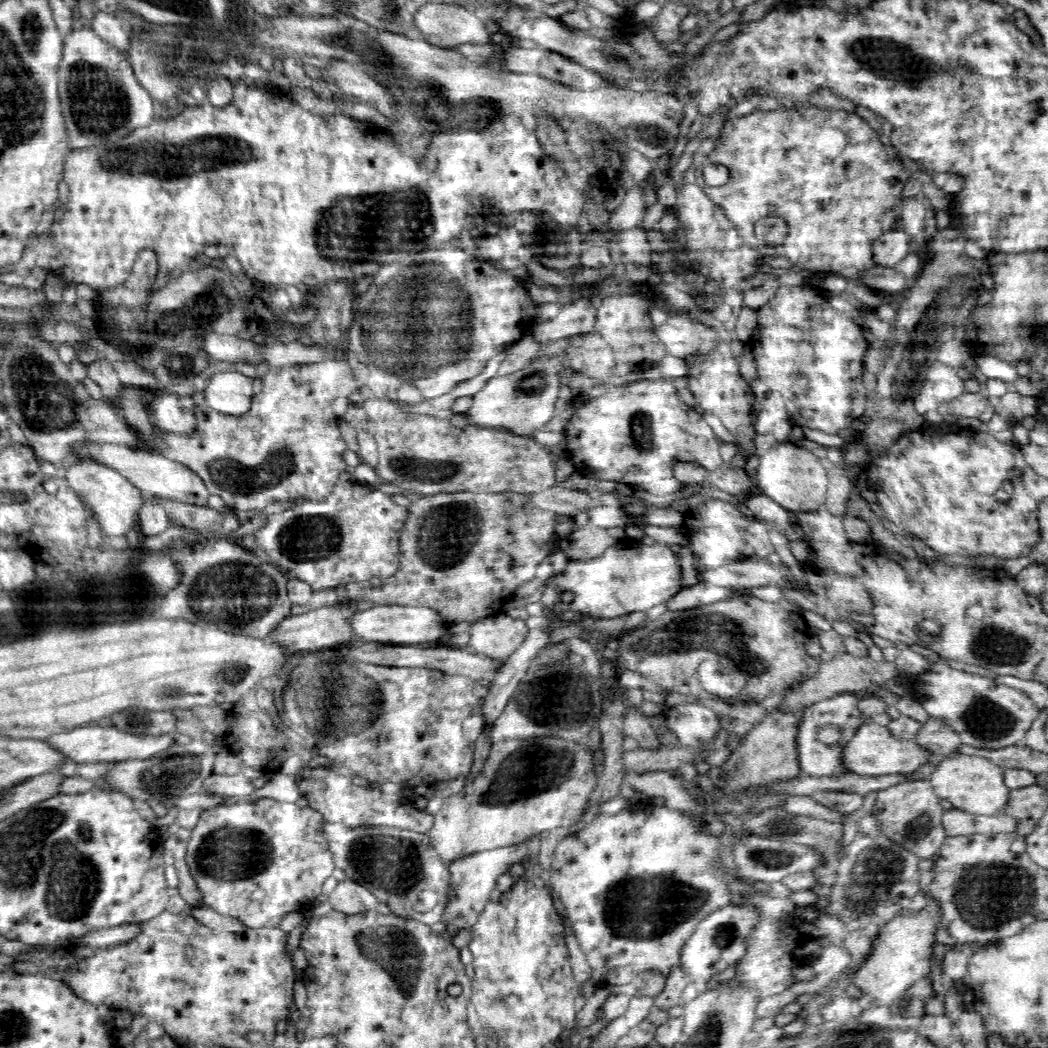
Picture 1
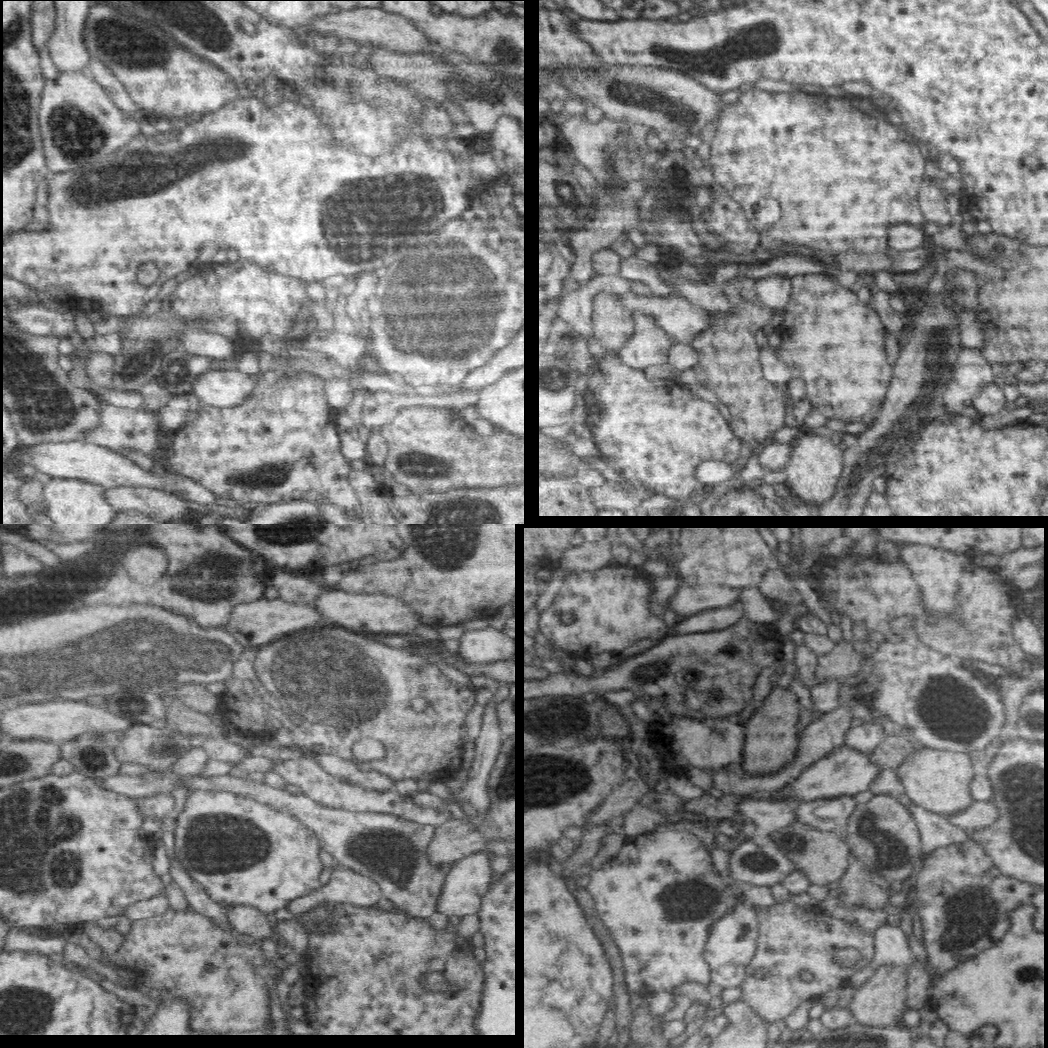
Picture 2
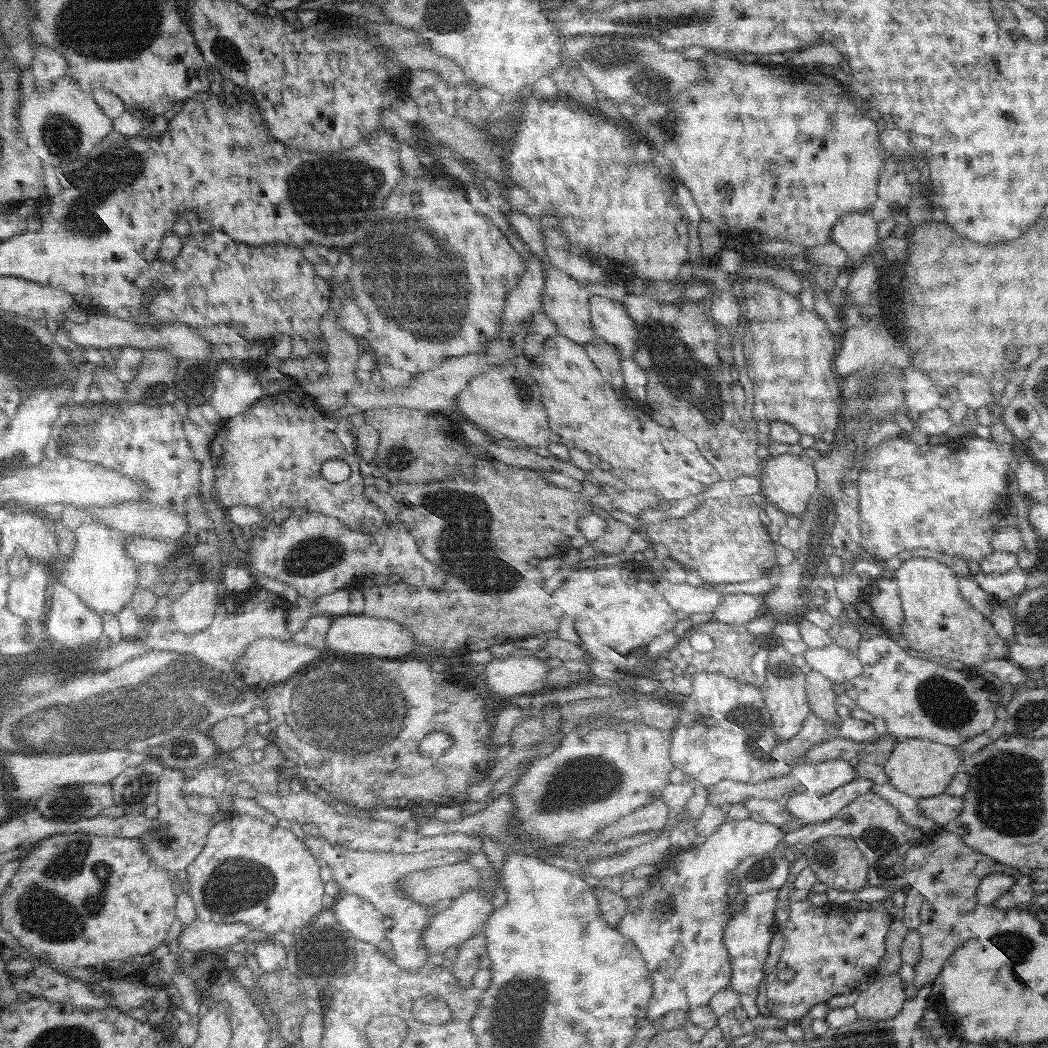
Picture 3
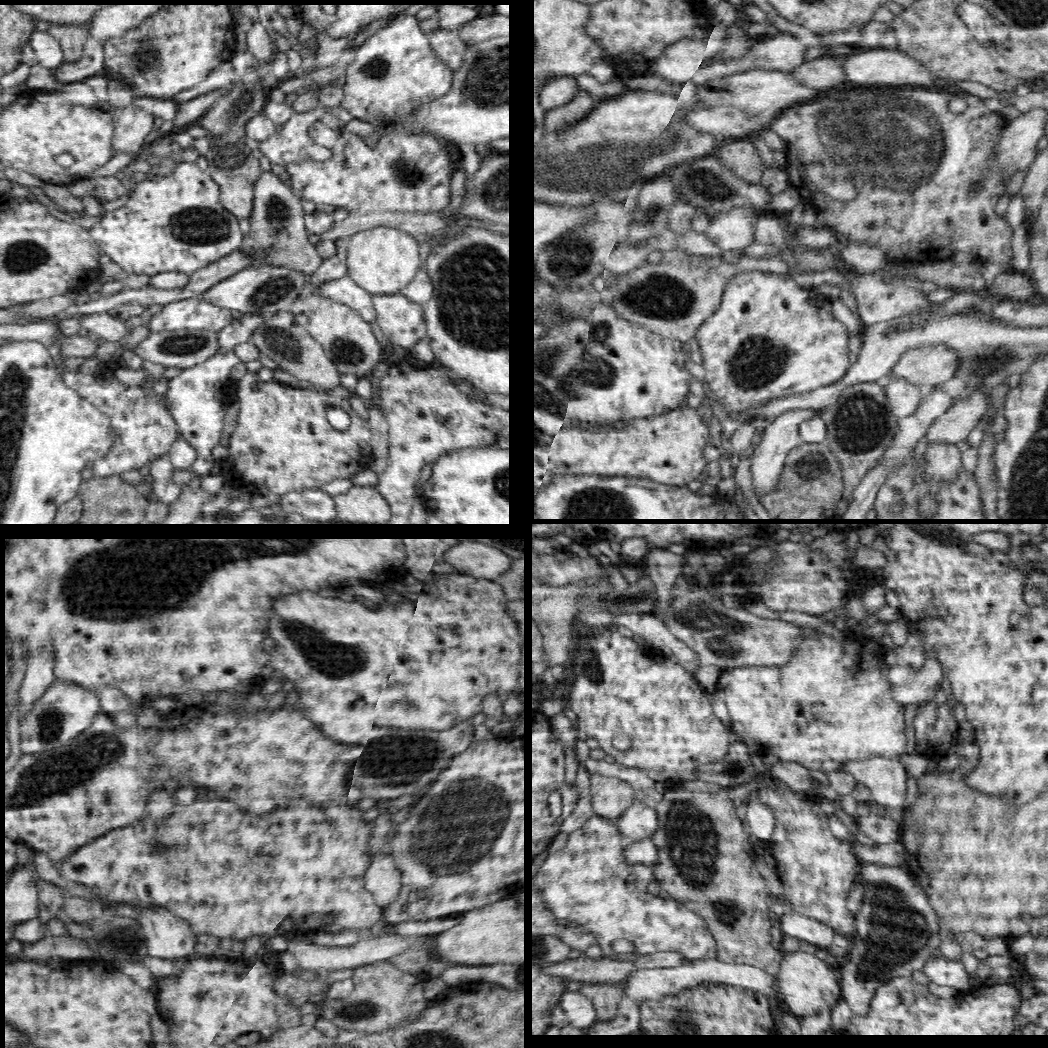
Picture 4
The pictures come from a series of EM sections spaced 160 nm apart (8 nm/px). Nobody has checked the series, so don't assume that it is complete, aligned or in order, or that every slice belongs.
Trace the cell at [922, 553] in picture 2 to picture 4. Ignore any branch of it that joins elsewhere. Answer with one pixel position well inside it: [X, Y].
[392, 73]

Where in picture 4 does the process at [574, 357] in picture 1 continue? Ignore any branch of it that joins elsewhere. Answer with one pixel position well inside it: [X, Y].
[612, 798]

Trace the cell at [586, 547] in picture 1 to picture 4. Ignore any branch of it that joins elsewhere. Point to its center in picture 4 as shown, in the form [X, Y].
[72, 39]

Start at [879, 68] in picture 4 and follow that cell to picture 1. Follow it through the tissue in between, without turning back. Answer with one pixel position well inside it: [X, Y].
[383, 624]

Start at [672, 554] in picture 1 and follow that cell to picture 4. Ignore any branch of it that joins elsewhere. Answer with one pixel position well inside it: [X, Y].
[38, 128]

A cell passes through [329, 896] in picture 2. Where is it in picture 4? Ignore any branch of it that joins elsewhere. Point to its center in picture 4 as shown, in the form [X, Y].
[904, 400]

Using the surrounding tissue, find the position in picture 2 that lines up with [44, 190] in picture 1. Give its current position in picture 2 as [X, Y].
[34, 208]

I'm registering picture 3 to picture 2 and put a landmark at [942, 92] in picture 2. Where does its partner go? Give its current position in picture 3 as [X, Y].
[906, 62]

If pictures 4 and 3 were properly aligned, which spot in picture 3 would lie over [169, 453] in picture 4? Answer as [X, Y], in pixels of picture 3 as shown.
[717, 996]

